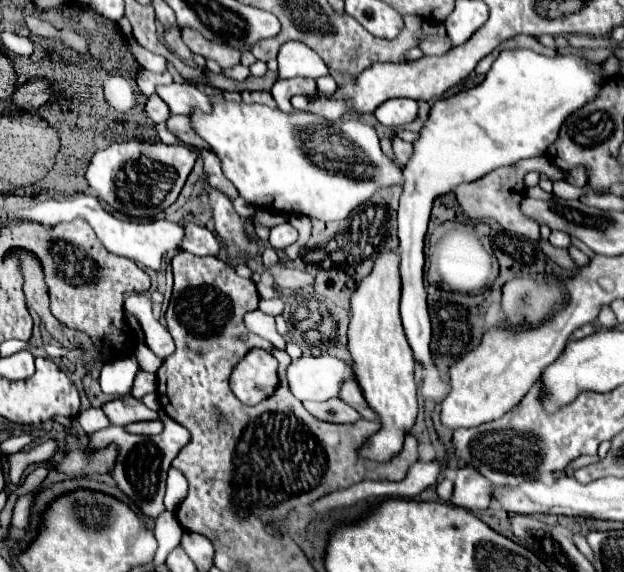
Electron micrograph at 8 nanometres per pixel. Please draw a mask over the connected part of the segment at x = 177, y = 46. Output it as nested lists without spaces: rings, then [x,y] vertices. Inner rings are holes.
[[[166,30],[164,42],[178,58],[192,58],[192,52],[186,48],[186,44],[180,38],[180,30]]]

